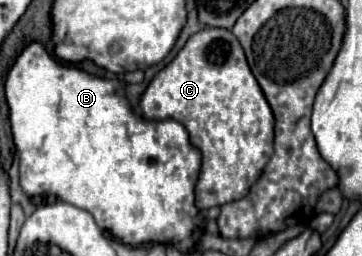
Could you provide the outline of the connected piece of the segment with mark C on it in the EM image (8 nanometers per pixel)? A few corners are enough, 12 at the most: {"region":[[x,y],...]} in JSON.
{"region":[[227,28],[195,32],[139,106],[201,150],[201,210],[245,198],[273,112]]}

